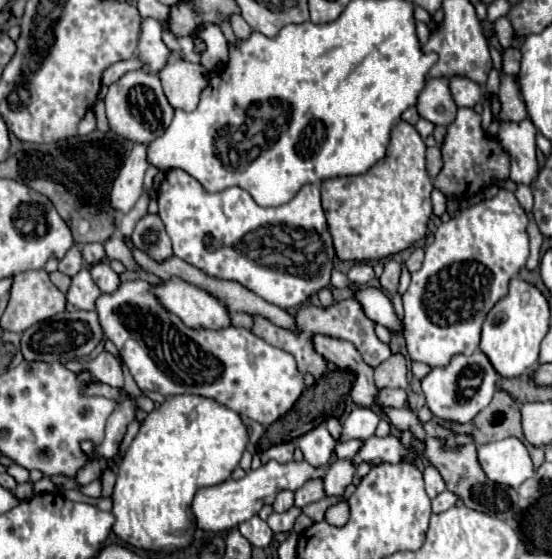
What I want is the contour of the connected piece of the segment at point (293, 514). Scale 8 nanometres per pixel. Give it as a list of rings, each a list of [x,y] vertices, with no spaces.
[[[292,505],[288,511],[284,511],[284,513],[272,513],[268,519],[266,519],[266,523],[268,523],[268,527],[274,531],[274,533],[290,533],[292,531],[292,527],[294,527],[294,521],[296,521],[296,517],[302,513],[302,509],[300,507],[296,507],[296,505]]]

